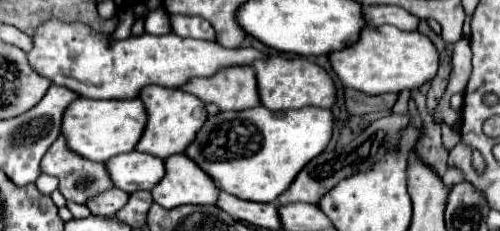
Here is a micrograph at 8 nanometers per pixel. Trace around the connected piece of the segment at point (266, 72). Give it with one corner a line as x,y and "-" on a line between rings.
267,57
265,63
255,63
257,75
257,91
259,101
271,111
285,111
285,109
299,109
305,105
331,109
335,103
335,85
325,69
319,65
305,61
305,59
285,59
285,57

